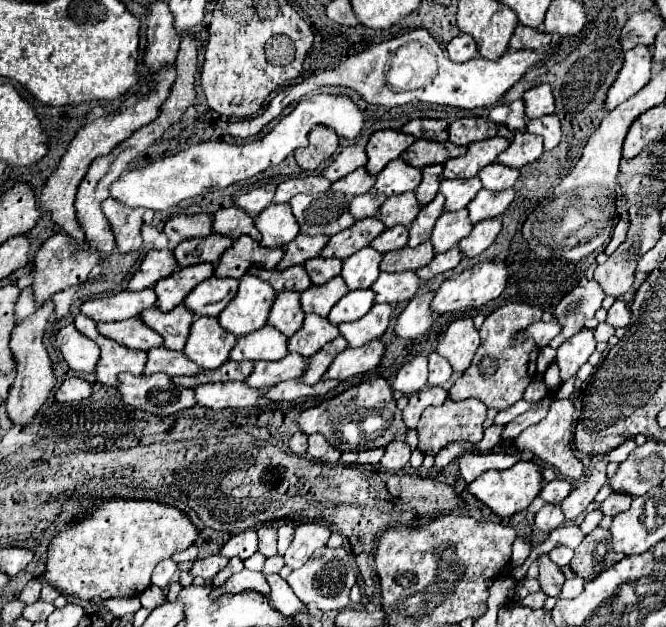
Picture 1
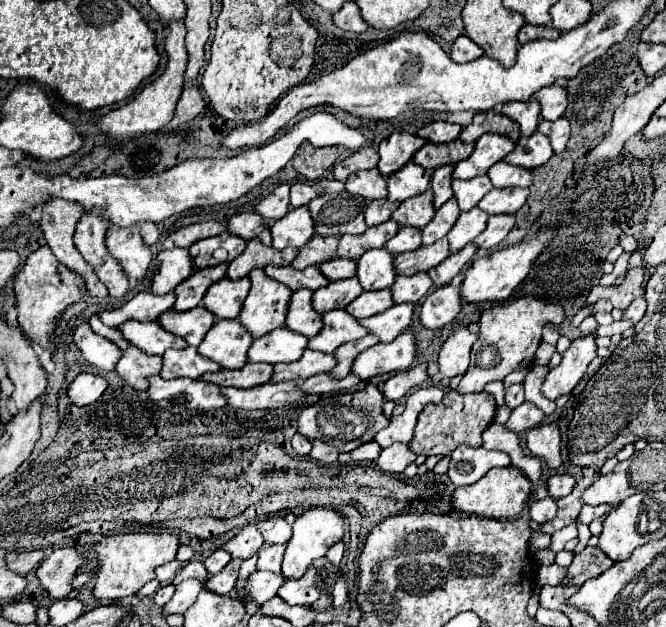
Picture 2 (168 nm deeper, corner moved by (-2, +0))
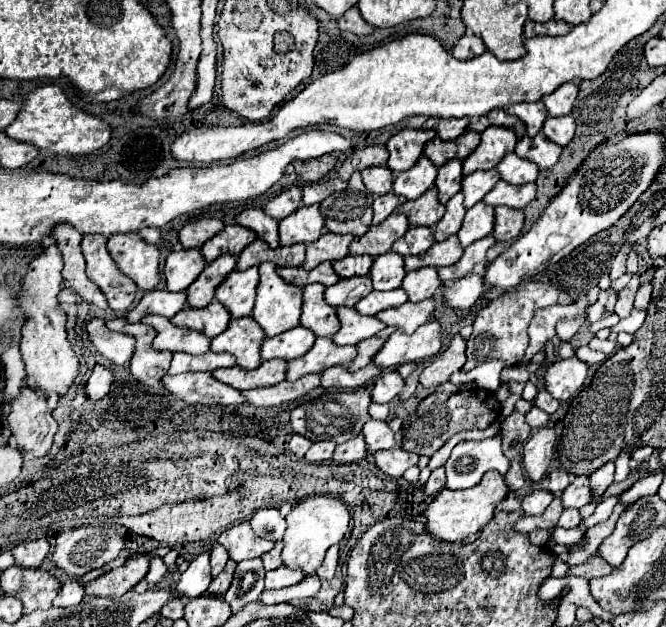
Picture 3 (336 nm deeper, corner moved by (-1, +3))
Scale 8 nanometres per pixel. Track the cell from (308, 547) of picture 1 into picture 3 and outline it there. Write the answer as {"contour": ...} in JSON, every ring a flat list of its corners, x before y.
{"contour":[[309,496,295,504,285,520,287,530,283,534,283,564,287,568,313,574,321,566,329,546,339,544,345,538,349,528,349,510,335,496]]}

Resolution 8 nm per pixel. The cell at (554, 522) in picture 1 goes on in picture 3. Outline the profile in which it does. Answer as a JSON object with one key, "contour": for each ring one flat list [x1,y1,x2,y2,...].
{"contour":[[535,490,523,498,521,508,525,514,535,516,535,514,541,514,551,502,553,502,553,494,549,494,549,490]]}

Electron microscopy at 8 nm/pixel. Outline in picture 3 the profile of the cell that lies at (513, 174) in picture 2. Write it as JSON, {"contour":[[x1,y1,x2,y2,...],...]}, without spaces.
{"contour":[[515,152,507,154,499,164,497,170,501,172,501,178,513,186,521,186,521,184,529,184,537,180,539,174,539,166,531,160,519,158]]}

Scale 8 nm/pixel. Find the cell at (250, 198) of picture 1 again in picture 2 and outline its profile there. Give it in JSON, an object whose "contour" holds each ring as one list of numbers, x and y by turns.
{"contour":[[280,185,276,187,266,199,262,199,258,205,256,205,256,213,262,215,264,219,270,219,270,221,276,221,282,217,282,213,288,211,288,191,290,191,290,185]]}

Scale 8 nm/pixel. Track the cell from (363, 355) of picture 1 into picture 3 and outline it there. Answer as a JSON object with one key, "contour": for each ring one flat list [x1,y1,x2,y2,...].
{"contour":[[431,320,419,326,413,334,405,334,403,330,391,334,373,362,383,368,395,368,405,362,427,360,435,356,441,348,443,348,441,326,437,320]]}

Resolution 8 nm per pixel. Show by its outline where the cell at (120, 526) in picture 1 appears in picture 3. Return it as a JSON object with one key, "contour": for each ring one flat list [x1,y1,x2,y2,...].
{"contour":[[139,554,129,558,121,568,111,570,97,580,85,584,85,594,89,596,121,596,131,590,139,580,145,578,149,570,149,556]]}

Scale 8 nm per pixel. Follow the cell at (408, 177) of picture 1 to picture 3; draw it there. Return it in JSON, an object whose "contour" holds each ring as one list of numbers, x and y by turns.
{"contour":[[421,156,419,162,411,170,401,172,397,176,397,180,393,184,393,192,397,196,405,196,407,200,417,200,423,192,433,188,435,176,437,176,435,164,429,162,429,158]]}

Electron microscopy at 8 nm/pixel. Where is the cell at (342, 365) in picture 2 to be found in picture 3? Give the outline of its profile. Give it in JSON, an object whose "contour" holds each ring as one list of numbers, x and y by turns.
{"contour":[[387,326,385,330,381,330,381,332,375,334,373,338,369,338,369,340,365,340,365,342,359,342,359,344,357,344,359,354,357,354,357,358,349,364,349,368,351,368,351,370,361,370,361,368,365,368,367,364,371,364,373,358,375,358,375,354,383,348,383,344,387,342,387,338,389,338,395,330,397,330,395,326]]}

